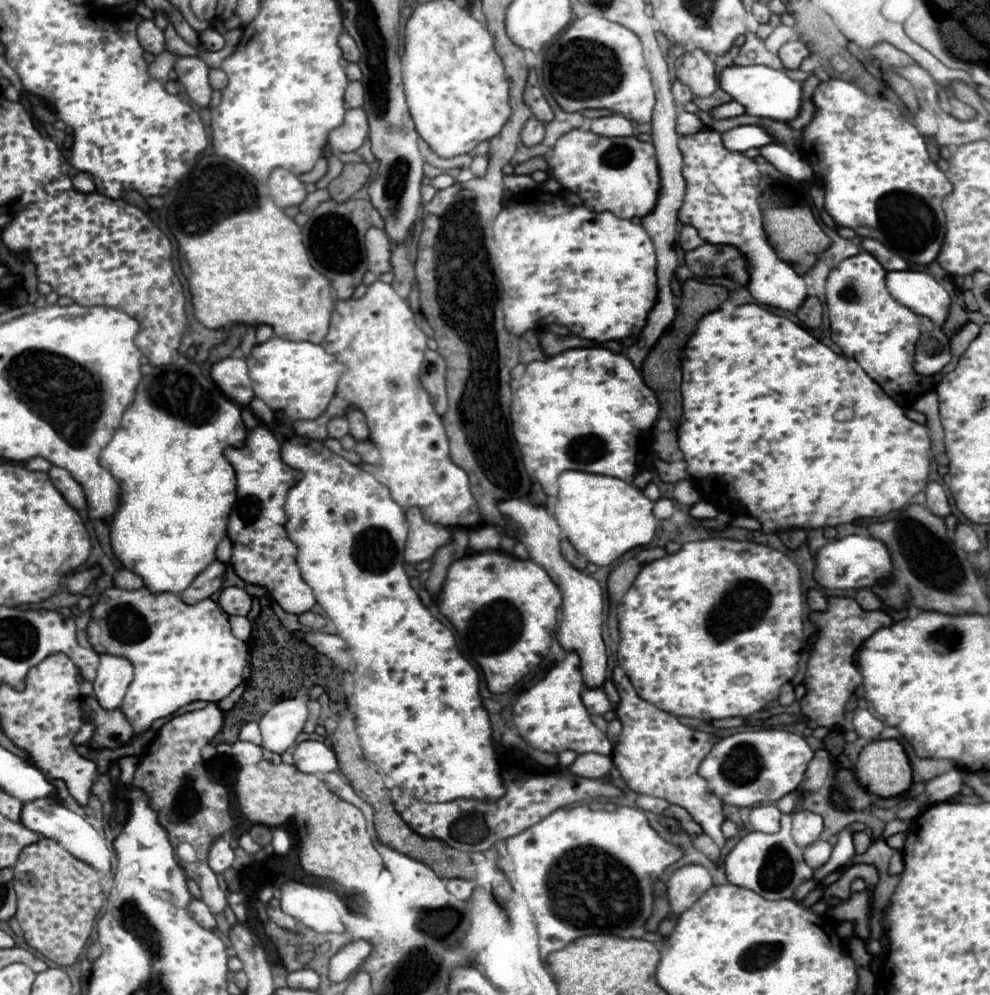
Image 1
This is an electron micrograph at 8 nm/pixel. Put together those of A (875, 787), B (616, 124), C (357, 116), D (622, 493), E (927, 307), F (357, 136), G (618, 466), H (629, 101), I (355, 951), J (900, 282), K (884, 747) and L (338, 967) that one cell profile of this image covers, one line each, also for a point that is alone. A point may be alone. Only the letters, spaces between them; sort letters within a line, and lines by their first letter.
A K
B
C F
D
E J
G
H
I L

